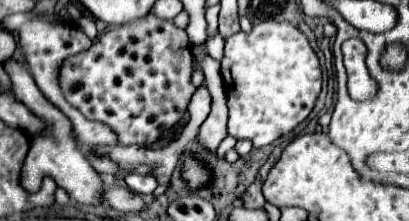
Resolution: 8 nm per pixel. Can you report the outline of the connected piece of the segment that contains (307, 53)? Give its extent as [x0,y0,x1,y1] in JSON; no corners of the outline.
[220,20,322,148]

